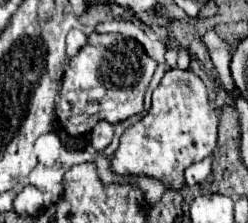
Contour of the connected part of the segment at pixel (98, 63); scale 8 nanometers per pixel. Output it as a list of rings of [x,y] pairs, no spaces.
[[[92,33],[88,43],[68,61],[60,97],[56,103],[56,115],[60,125],[72,135],[90,133],[96,123],[108,121],[118,123],[144,109],[144,91],[156,69],[156,61],[150,59],[144,47],[122,35],[98,35]]]

